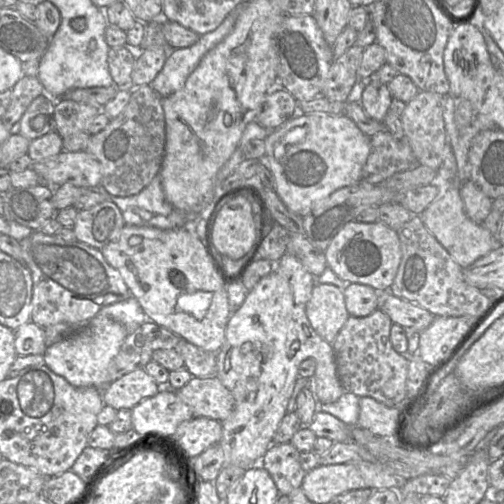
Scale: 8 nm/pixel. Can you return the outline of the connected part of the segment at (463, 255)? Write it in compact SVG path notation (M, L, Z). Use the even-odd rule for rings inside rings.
M449 187L447 191L440 193L439 197L420 214L420 218L428 231L462 269L499 245L497 239L482 224L476 224L468 217L460 187Z

